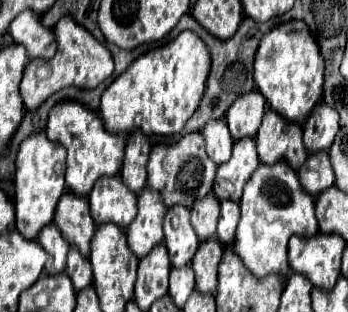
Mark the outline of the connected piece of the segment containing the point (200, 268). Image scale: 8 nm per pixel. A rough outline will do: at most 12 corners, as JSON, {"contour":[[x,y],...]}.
{"contour":[[202,241],[192,269],[196,289],[214,293],[224,245]]}

